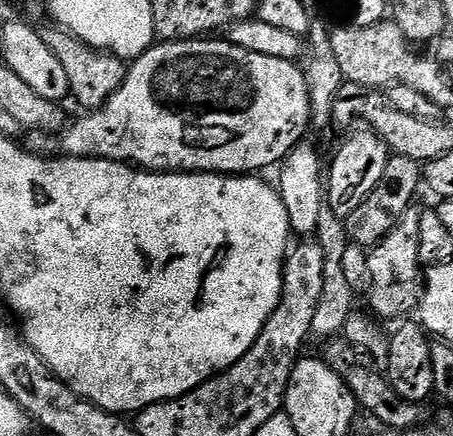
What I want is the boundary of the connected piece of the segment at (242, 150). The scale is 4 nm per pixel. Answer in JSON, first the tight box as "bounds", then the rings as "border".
{"bounds":[59,40,311,176],"border":[[[185,40],[183,42],[165,42],[153,44],[142,56],[138,56],[127,67],[127,74],[121,86],[98,108],[85,113],[76,123],[65,125],[59,131],[61,155],[70,158],[101,158],[110,162],[131,164],[145,172],[203,172],[205,174],[230,174],[233,176],[252,176],[264,172],[267,166],[275,167],[299,144],[310,130],[311,106],[310,94],[304,79],[304,71],[296,62],[278,60],[274,56],[258,56],[258,52],[246,52],[233,46],[227,40]]]}

